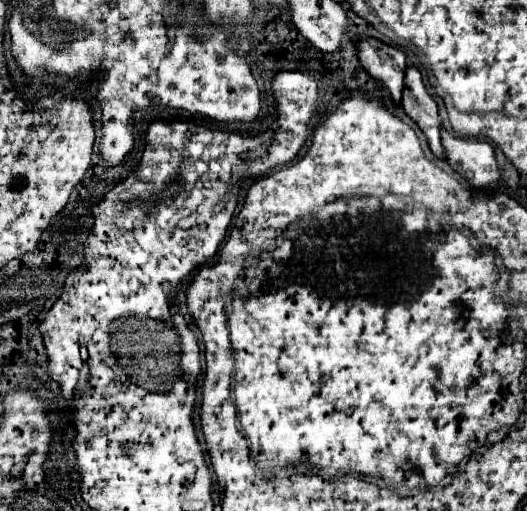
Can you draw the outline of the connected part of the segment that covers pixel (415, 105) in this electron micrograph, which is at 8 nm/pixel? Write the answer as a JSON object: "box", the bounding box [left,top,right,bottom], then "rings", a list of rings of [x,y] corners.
{"box":[401,66,445,160],"rings":[[[409,66],[405,74],[405,90],[403,90],[403,100],[401,106],[409,118],[417,122],[417,126],[425,132],[431,152],[445,160],[445,148],[441,144],[441,122],[437,114],[437,102],[429,96],[429,92],[423,86],[421,74],[417,68]]]}

